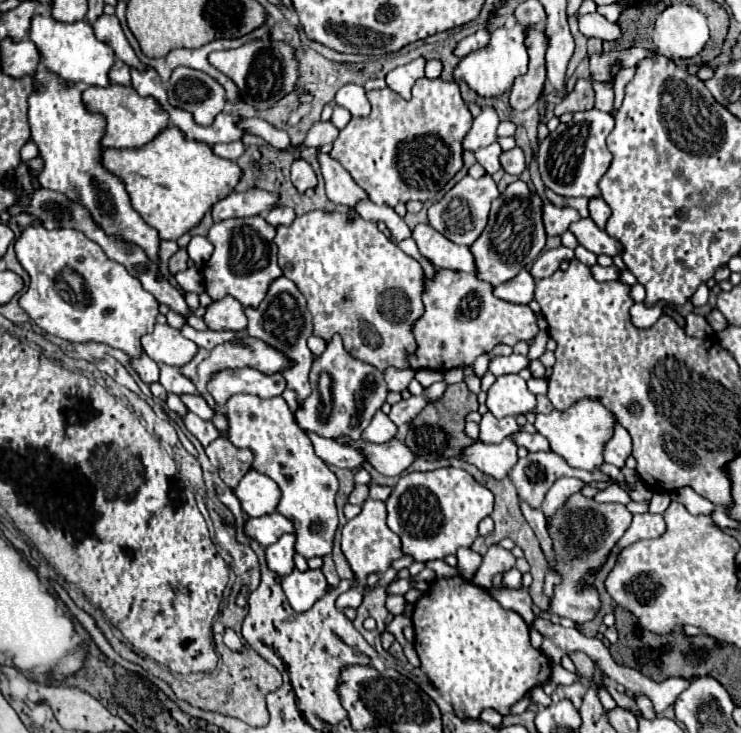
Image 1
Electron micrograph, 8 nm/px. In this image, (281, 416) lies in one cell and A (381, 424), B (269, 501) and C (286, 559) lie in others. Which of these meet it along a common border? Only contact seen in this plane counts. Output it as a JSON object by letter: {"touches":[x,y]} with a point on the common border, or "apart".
{"A":"apart","B":{"touches":[272,481]},"C":{"touches":[294,542]}}

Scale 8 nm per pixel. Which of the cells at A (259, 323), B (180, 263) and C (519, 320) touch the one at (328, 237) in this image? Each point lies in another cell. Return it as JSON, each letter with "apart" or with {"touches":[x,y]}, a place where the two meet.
{"A":{"touches":[305,300]},"B":"apart","C":{"touches":[414,322]}}

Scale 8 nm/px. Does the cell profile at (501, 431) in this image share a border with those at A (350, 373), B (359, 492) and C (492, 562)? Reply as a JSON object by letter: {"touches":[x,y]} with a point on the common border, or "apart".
{"A":"apart","B":"apart","C":"apart"}

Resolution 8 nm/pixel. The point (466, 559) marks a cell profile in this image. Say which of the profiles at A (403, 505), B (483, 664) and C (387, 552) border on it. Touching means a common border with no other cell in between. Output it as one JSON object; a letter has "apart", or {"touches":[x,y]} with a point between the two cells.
{"A":{"touches":[461,546]},"B":{"touches":[464,577]},"C":"apart"}

